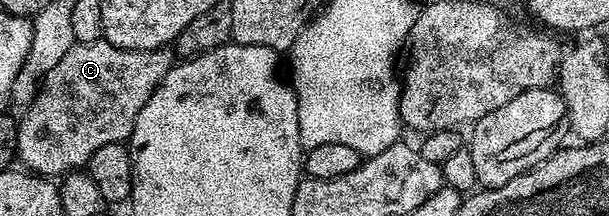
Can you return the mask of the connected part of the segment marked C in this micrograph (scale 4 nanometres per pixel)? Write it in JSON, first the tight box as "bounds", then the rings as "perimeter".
{"bounds":[17,38,174,177],"perimeter":[[[100,38],[94,43],[82,44],[77,42],[72,45],[70,51],[66,53],[59,61],[57,66],[52,67],[42,83],[41,89],[37,92],[33,101],[29,102],[29,105],[25,108],[26,113],[19,118],[19,124],[17,129],[17,158],[19,162],[22,161],[23,165],[29,172],[36,174],[37,176],[47,177],[60,177],[70,172],[79,170],[84,166],[87,166],[89,159],[94,155],[95,151],[102,146],[106,146],[108,143],[124,143],[128,138],[132,136],[134,123],[137,122],[138,112],[142,111],[142,107],[149,102],[150,96],[160,86],[162,79],[165,78],[169,70],[174,63],[173,52],[169,48],[162,49],[128,49],[114,47],[109,41],[105,41],[104,38]]]}

